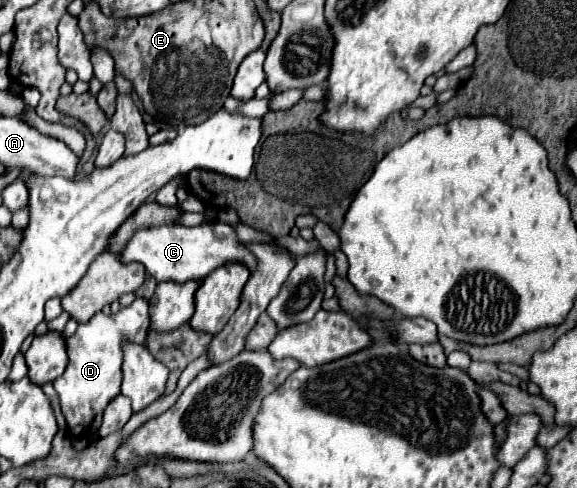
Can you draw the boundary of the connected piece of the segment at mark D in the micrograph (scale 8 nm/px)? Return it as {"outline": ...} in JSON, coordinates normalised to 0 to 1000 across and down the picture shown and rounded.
{"outline":[[[234,611],[220,631],[210,631],[203,643],[182,648],[168,639],[154,660],[137,664],[133,680],[116,697],[120,746],[113,762],[92,783],[92,795],[106,820],[106,844],[116,861],[116,877],[130,898],[154,898],[168,885],[175,852],[192,816],[210,803],[210,697],[224,693],[231,701],[251,705],[258,676],[258,615]]]}

